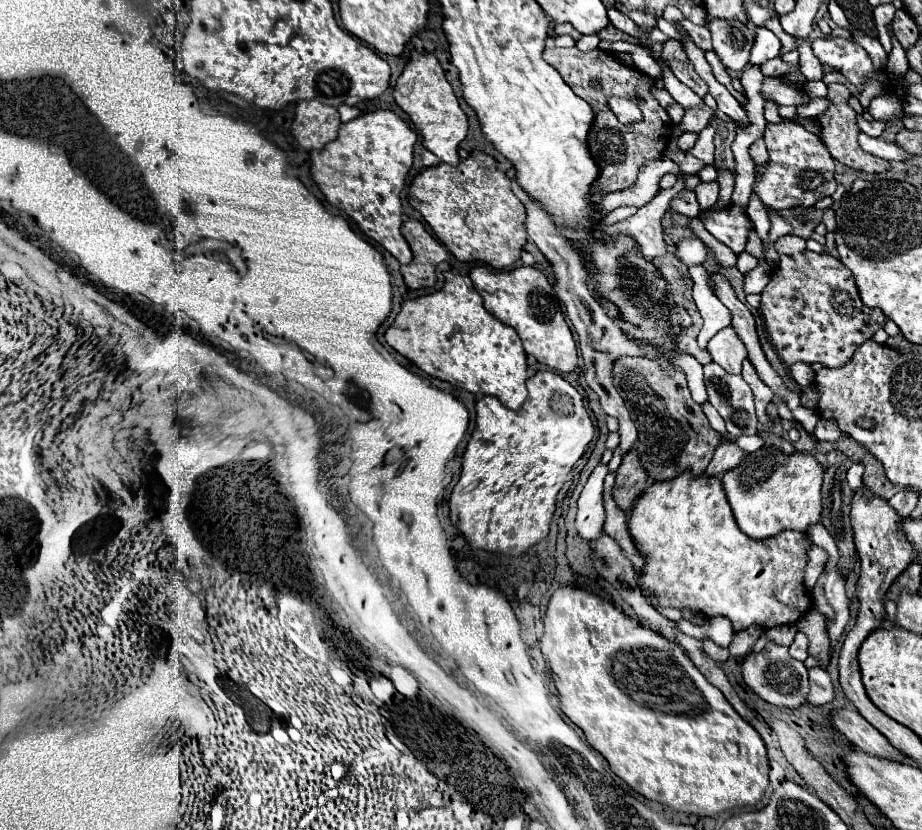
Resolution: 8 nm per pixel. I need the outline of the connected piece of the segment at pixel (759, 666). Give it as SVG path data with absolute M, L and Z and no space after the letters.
M769 642L763 652L749 654L743 662L743 680L745 684L765 702L779 706L779 708L799 708L807 702L809 682L807 682L807 668L803 662L789 656L785 646Z

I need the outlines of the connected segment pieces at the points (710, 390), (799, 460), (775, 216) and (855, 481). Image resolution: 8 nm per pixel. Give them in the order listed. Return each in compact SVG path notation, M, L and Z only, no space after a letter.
M719 364L703 366L709 402L725 420L731 440L743 434L757 434L757 416L753 406L753 392L743 378L725 372Z
M761 448L747 454L743 464L727 472L721 482L739 528L755 540L775 536L783 530L807 532L811 524L819 522L823 468L813 454L797 452L785 456L773 448Z
M771 210L769 218L771 218L771 222L773 222L773 226L771 226L771 230L769 232L769 240L775 242L777 238L781 238L781 236L793 234L793 228L791 228L791 224L783 220L783 216L779 214L779 210Z
M853 464L849 470L847 470L847 484L851 488L851 492L859 492L859 486L861 486L861 476L863 476L863 464Z

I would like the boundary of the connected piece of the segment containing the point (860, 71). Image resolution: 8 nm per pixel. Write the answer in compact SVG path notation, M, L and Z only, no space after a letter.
M817 38L811 42L813 54L823 66L841 72L849 82L863 86L863 76L875 72L869 54L853 40L843 38Z

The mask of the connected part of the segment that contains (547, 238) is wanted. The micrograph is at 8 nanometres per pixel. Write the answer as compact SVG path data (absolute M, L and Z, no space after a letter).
M529 200L527 204L527 234L529 240L539 248L539 252L547 258L549 266L553 268L553 290L555 296L559 298L561 306L565 308L565 316L571 320L577 336L579 336L579 348L581 348L581 356L583 356L583 372L585 372L585 380L587 384L595 390L595 394L599 396L601 408L609 414L615 416L619 420L619 448L621 454L625 456L635 440L637 440L637 428L631 420L631 414L625 408L623 398L619 396L619 392L613 386L613 364L621 358L621 356L635 356L635 352L645 352L647 356L659 356L657 348L653 346L639 346L639 344L631 344L623 332L619 332L619 324L615 324L605 308L601 308L601 304L591 296L591 290L587 288L587 270L583 264L583 256L579 252L575 252L571 248L571 244L567 244L567 240L563 236L559 236L555 224L551 224L551 218L545 216L547 212L543 212L543 208L539 208L539 204L535 204L535 200Z

